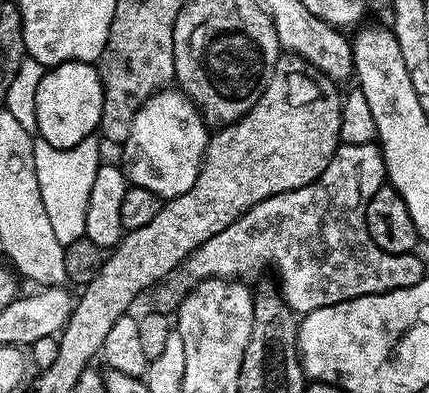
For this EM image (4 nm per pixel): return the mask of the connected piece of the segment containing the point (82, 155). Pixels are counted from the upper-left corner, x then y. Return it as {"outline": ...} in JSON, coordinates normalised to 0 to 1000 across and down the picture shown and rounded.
{"outline":[[[205,351],[168,377],[114,372],[114,361],[93,354],[84,354],[79,364],[82,369],[70,372],[68,389],[77,397],[82,473],[96,494],[105,545],[114,545],[114,565],[124,573],[124,595],[133,603],[133,616],[154,626],[161,616],[184,611],[198,590],[207,494],[217,481],[217,458],[235,420],[233,359]]]}

